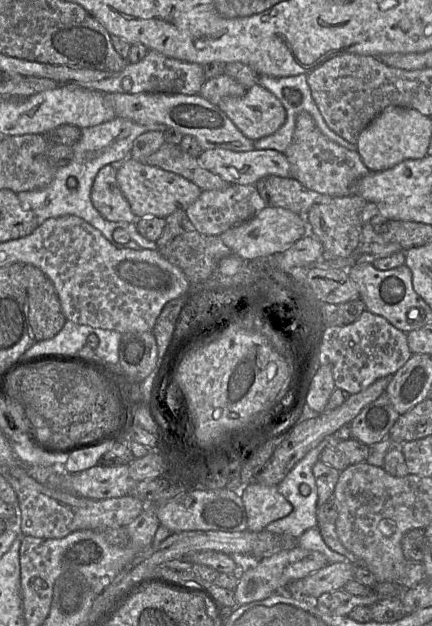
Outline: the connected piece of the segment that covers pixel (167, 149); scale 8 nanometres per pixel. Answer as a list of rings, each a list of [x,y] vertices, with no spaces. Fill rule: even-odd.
[[[168,141],[146,158],[145,162],[183,176],[196,184],[202,191],[222,190],[229,185],[219,175],[202,167],[198,158],[192,157],[184,152],[179,145]]]

